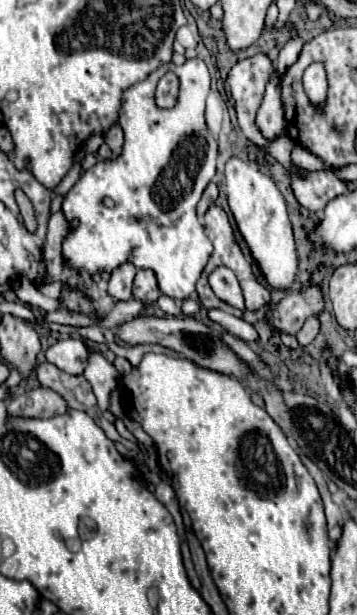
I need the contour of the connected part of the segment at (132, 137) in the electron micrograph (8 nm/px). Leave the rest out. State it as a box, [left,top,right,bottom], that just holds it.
[62,58,218,300]

